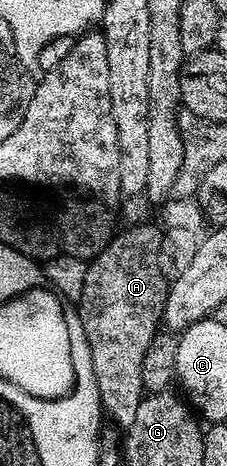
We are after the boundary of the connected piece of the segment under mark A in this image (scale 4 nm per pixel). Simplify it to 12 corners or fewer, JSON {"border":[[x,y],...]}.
{"border":[[161,228],[113,234],[78,301],[100,405],[120,429],[170,283]]}

